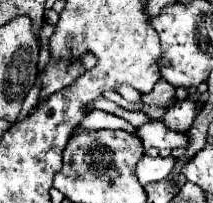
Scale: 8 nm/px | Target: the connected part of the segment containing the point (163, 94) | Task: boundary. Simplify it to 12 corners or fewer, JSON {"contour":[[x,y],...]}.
{"contour":[[157,82],[153,92],[141,94],[141,104],[165,108],[175,96],[175,88]]}

